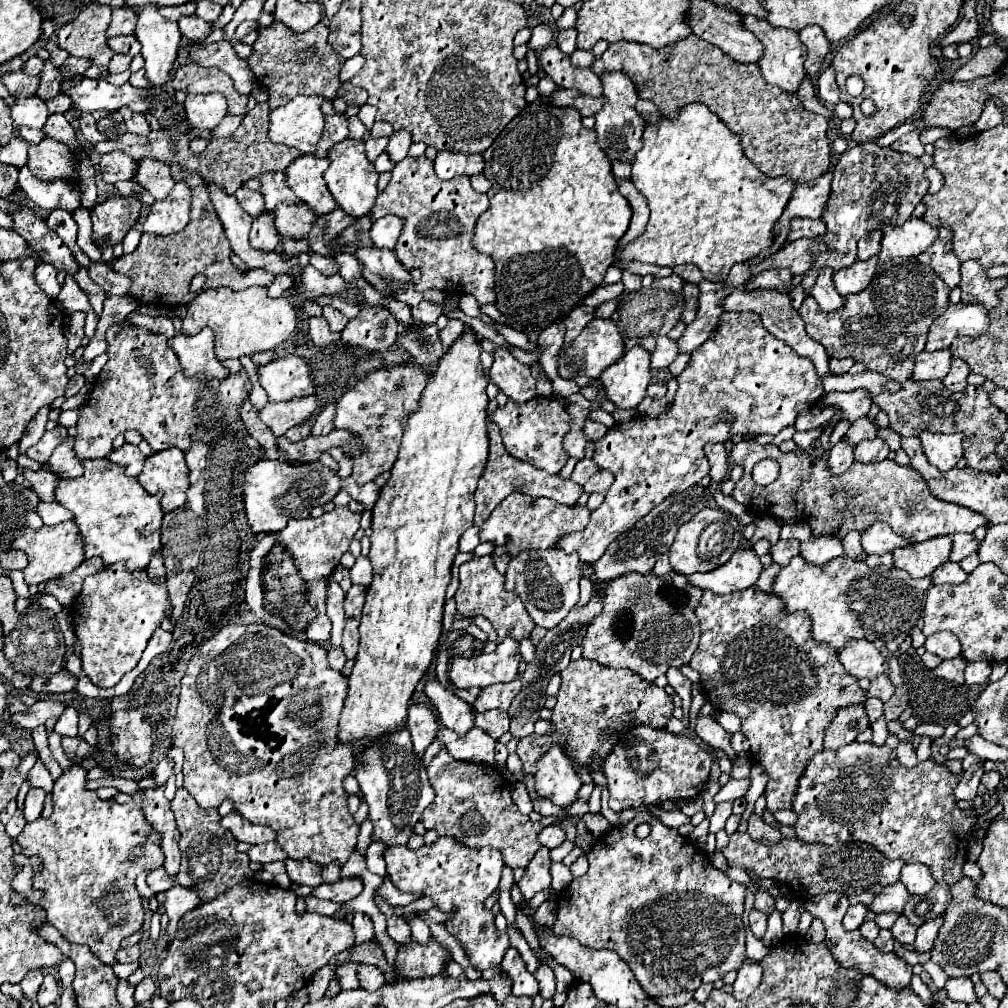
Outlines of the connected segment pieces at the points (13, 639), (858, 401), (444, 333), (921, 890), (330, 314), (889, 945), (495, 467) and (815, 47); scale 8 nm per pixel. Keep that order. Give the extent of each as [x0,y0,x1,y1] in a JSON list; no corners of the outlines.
[[3,604,65,676],[819,390,873,422],[439,320,465,350],[899,864,933,894],[323,306,347,332],[873,930,895,952],[475,422,583,526],[799,26,829,74]]

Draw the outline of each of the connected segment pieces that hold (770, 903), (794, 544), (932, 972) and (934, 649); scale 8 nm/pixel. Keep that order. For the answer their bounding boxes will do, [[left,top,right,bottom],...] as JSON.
[[755,890,775,914],[771,540,799,566],[923,960,948,988],[925,632,961,660]]

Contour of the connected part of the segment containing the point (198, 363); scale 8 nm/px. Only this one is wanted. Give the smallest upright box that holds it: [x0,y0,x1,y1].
[169,328,229,378]

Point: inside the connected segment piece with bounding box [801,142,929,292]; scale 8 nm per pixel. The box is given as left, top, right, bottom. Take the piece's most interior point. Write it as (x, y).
(872, 186)

